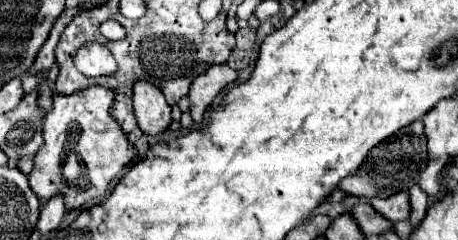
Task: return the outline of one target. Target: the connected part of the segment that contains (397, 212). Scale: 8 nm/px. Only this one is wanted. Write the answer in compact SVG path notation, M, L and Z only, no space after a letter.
M398 193L398 195L390 195L390 197L372 197L368 199L368 203L378 211L378 215L390 219L392 223L400 221L400 219L408 219L410 215L410 205L408 205L408 195L406 193Z

